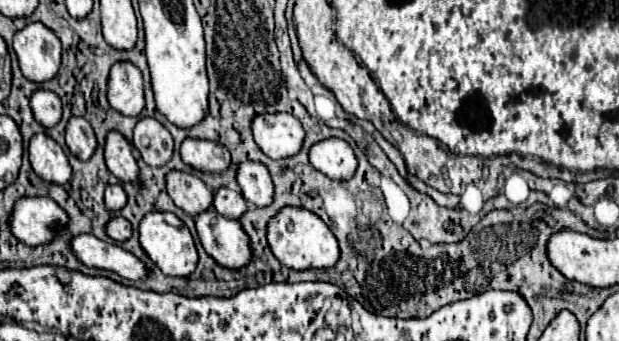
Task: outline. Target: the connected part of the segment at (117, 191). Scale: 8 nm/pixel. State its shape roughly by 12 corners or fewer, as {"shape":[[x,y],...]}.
{"shape":[[121,184],[105,188],[105,206],[119,212],[127,202]]}

